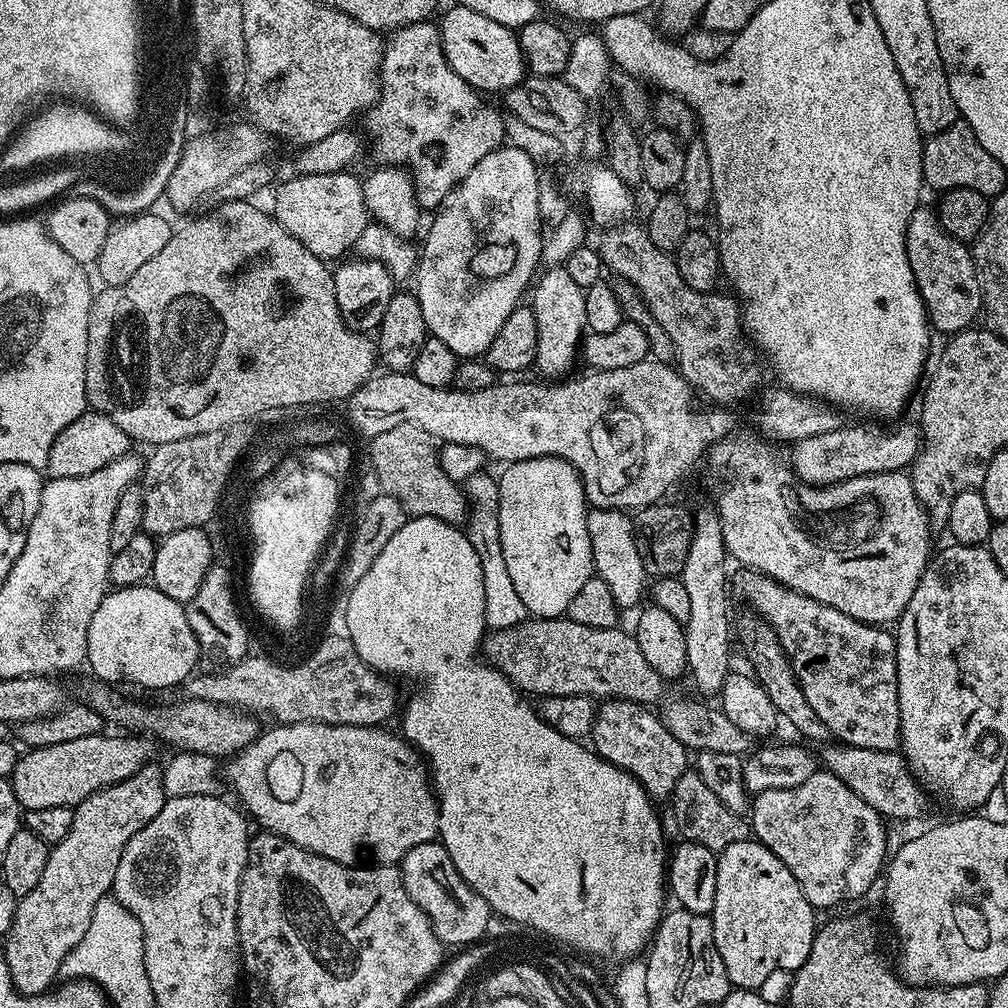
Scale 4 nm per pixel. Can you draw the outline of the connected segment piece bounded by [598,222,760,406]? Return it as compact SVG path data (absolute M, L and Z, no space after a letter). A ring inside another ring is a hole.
M632 223L613 224L601 231L604 233L600 236L598 251L600 259L604 261L605 269L609 273L613 272L613 277L630 282L638 290L649 314L655 318L658 326L662 326L662 330L670 338L676 351L675 367L693 393L701 392L706 399L713 400L716 406L732 406L728 404L736 404L739 400L746 399L760 384L760 368L756 365L755 351L748 352L744 356L746 333L742 323L742 309L737 297L732 294L723 296L720 290L695 292L682 280L675 259L650 242L644 226Z

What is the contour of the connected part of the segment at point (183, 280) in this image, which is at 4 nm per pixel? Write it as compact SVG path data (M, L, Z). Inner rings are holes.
M247 199L235 201L231 205L230 215L235 220L231 228L224 228L224 224L216 223L216 214L204 214L203 223L199 223L195 218L189 219L189 224L185 228L177 227L172 233L170 242L166 242L166 246L162 246L162 250L158 250L158 254L154 254L154 258L150 258L150 262L146 262L146 266L138 269L138 274L134 274L134 278L130 278L130 282L116 286L108 286L103 290L97 291L92 301L92 309L90 310L90 318L88 319L88 345L86 346L86 394L88 395L88 408L93 412L101 412L110 417L114 422L118 422L118 426L122 426L122 430L126 430L129 441L136 442L141 440L147 446L155 446L157 444L165 444L166 442L178 442L182 438L190 438L198 434L206 434L207 432L217 432L223 428L243 425L243 420L248 420L251 416L260 416L263 412L272 412L278 408L286 406L306 406L308 404L316 404L318 402L330 402L332 400L346 400L349 396L357 391L367 381L371 379L375 373L374 366L378 364L377 345L374 343L371 335L363 332L355 332L346 326L346 322L342 322L342 314L338 310L338 302L334 294L334 282L332 281L333 269L323 259L316 257L310 252L292 234L279 224L272 214L263 212L260 208L248 204Z

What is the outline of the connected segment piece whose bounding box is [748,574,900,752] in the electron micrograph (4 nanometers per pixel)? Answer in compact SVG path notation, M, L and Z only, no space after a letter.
M753 575L752 589L749 590L748 596L752 599L755 615L759 616L773 628L774 634L777 635L778 642L781 643L792 664L796 680L800 685L802 694L805 695L806 702L809 703L808 712L816 715L830 731L833 732L835 739L841 744L846 744L854 748L869 748L870 750L882 750L883 752L894 752L900 747L900 711L898 710L898 666L896 665L896 638L891 631L885 630L880 626L863 624L861 620L851 620L842 610L834 610L825 604L814 602L790 590L784 588L776 580L769 576Z

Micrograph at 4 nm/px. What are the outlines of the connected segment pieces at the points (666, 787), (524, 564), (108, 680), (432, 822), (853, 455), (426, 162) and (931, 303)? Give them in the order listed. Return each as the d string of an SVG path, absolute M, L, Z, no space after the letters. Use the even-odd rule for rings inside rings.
M605 699L597 707L590 744L597 756L628 772L653 801L659 802L671 797L674 786L678 786L678 778L689 771L690 752L682 746L682 742L678 742L678 738L674 738L674 734L670 734L663 719L652 712L655 711L651 707L629 700Z
M553 456L514 462L503 470L498 476L498 530L506 571L529 617L563 617L574 594L594 575L586 530L590 505L584 499L584 484L570 462Z
M147 583L109 591L90 618L86 664L92 667L91 675L106 684L116 686L124 679L144 688L172 688L197 671L199 660L200 643L190 630L184 605Z
M282 724L272 726L272 729L261 731L254 743L246 746L243 752L237 752L231 761L232 769L228 776L232 779L232 788L241 800L243 811L253 821L260 823L259 827L275 836L286 838L306 851L319 856L330 858L339 864L359 865L361 862L371 862L373 865L382 864L399 865L414 846L431 844L438 836L438 814L440 809L436 806L436 793L430 783L430 773L425 761L419 752L404 739L403 735L392 732L383 732L383 727L367 728L366 726L334 726L333 724Z
M856 424L853 428L842 426L838 430L830 430L830 434L814 434L810 438L802 438L791 445L790 463L792 473L803 484L837 484L855 476L869 476L875 472L899 472L907 469L920 453L921 434L919 427L912 424L896 424L893 428L884 428L879 432L868 424Z
M428 20L403 25L391 33L382 48L382 67L378 73L378 99L372 104L368 128L372 131L372 148L377 161L388 166L403 166L410 173L416 190L416 203L424 210L439 208L445 196L462 183L486 154L501 147L504 120L487 104L485 97L471 88L446 62L440 29Z
M921 206L910 214L910 222L906 226L906 258L914 272L914 282L924 303L929 325L943 334L955 334L973 327L975 320L972 319L981 315L982 301L971 251L965 241L956 240L940 227L937 213L931 207Z

